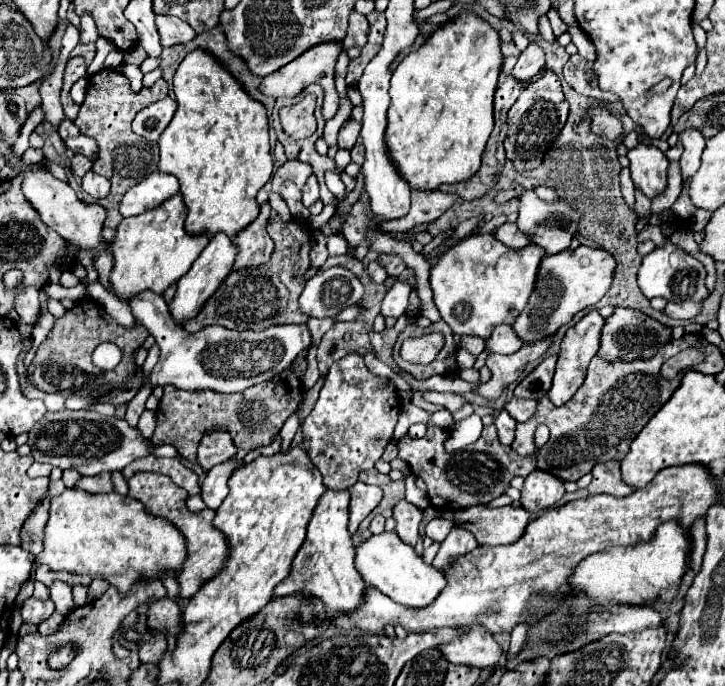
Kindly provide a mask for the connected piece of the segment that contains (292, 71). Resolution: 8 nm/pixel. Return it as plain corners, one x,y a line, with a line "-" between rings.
321,43
319,47
311,47
311,51
305,51
303,55
299,55
299,59
295,59
295,63
287,63
287,67
281,67
279,71
263,77
263,81
259,83
259,91
265,93
267,97
273,97
273,99
295,97
309,83
319,83
325,89
323,117
331,119
337,113
337,103
339,103
339,97
337,97
337,91
335,91
335,81
333,81
333,71
335,71
335,63
337,63
341,49
343,49
341,43

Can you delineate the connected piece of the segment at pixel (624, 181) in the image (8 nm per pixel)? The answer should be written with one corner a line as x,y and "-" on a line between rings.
621,169
621,193
627,201
627,205
633,209
635,207
635,195
633,195
635,187
631,183
631,177
629,177
629,169

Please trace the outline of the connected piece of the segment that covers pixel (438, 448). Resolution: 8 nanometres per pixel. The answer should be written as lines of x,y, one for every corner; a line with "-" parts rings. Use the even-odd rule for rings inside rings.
427,423
427,433
421,439
409,439
407,435
397,443
399,457
409,463
415,477
421,477
427,485
427,497
435,509
457,511
459,507
469,507
475,503
489,503
495,497
503,495
509,487
509,481
515,475
529,475
535,469
535,457
519,457
511,447
503,447
495,435
495,425
483,427
481,437
465,447
463,451
455,451
455,455
447,455
443,451
443,441
447,439
447,431

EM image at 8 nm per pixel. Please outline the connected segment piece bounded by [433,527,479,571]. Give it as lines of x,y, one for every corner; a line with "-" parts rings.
453,527
447,539
441,543
439,553
433,559
433,565
441,571
451,567
451,563
457,559
457,555
465,555
473,551
479,543
475,543
475,537
469,531
463,531
461,527

